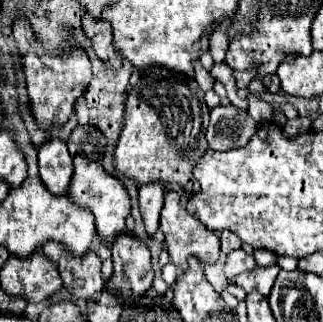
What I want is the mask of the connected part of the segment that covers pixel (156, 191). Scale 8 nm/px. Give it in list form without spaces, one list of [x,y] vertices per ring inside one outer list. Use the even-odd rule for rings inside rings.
[[[150,182],[138,188],[138,202],[140,202],[140,212],[142,212],[142,220],[144,226],[148,230],[148,234],[154,234],[158,228],[158,220],[160,220],[160,208],[164,204],[164,196],[166,192],[178,190],[178,186],[174,184],[162,184],[162,182]]]

